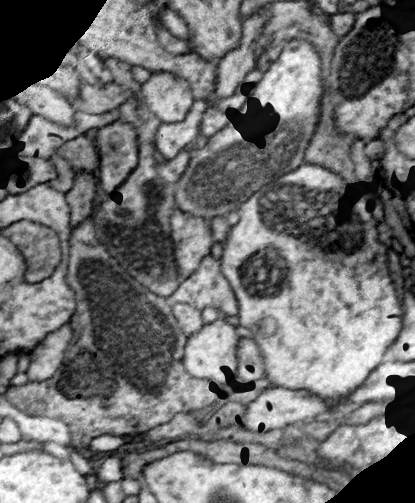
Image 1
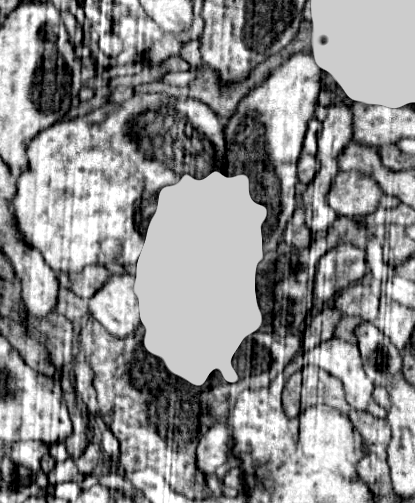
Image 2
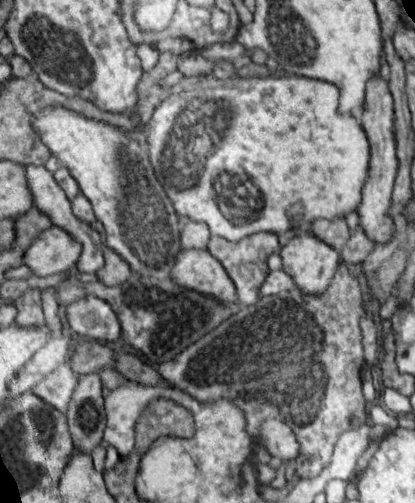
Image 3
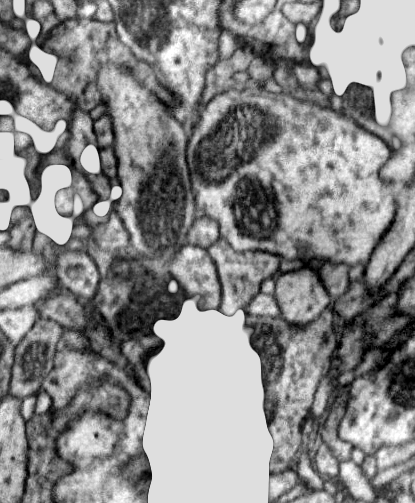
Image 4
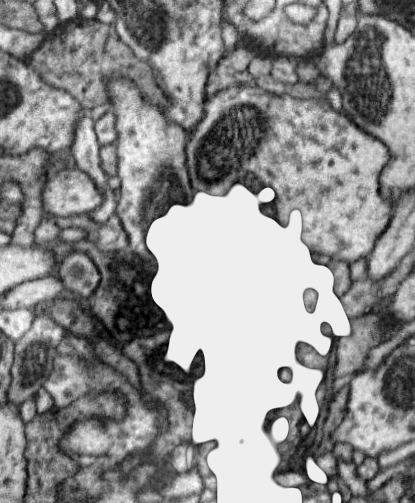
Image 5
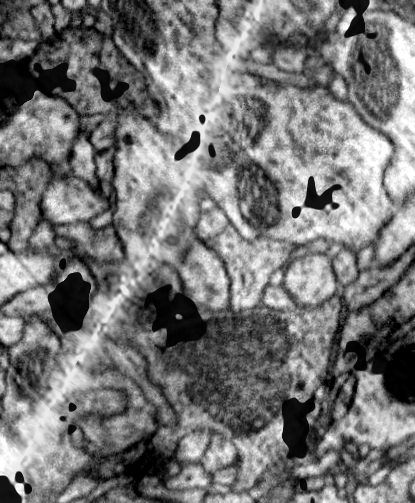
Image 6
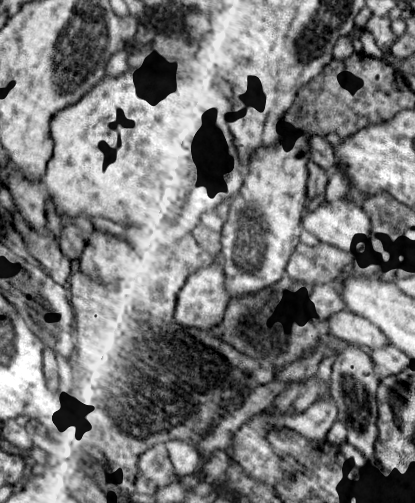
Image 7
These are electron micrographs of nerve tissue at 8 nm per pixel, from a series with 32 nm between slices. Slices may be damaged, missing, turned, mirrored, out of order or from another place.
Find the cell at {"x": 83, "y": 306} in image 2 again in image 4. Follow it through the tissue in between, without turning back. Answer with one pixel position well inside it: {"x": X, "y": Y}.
{"x": 354, "y": 303}

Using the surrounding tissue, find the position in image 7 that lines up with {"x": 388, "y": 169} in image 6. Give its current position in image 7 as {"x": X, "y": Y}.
{"x": 50, "y": 138}

